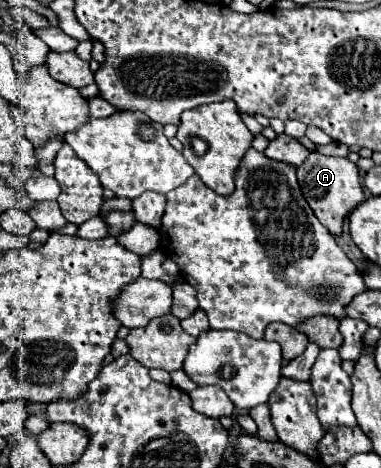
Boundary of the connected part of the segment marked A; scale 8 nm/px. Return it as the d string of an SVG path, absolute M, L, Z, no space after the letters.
M315 151L299 165L297 179L299 179L301 191L303 191L309 207L313 209L315 217L329 229L331 235L339 235L343 217L351 209L355 209L361 201L365 201L359 167L357 167L357 163L349 161L347 157L329 157L329 155Z

